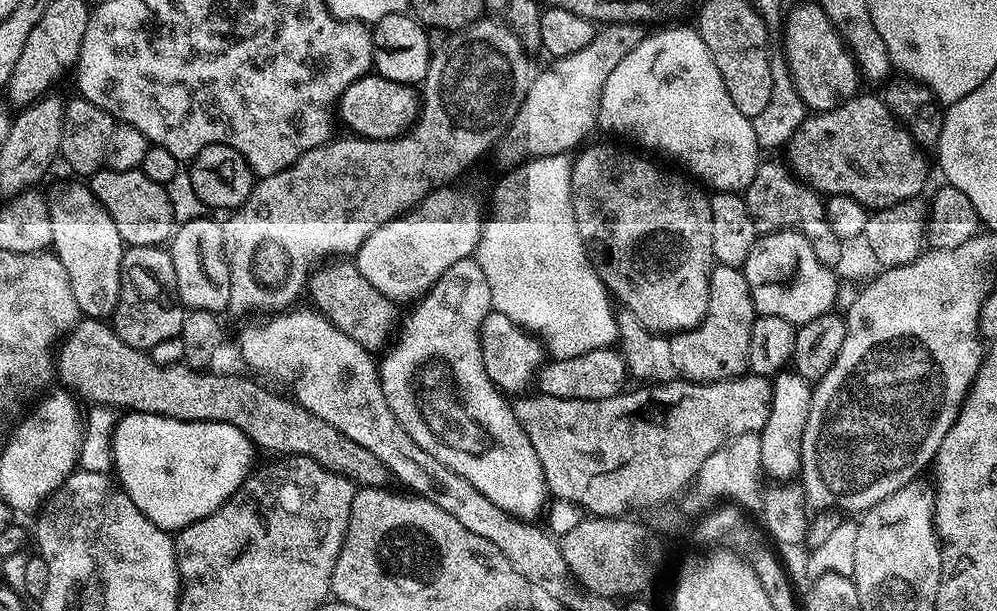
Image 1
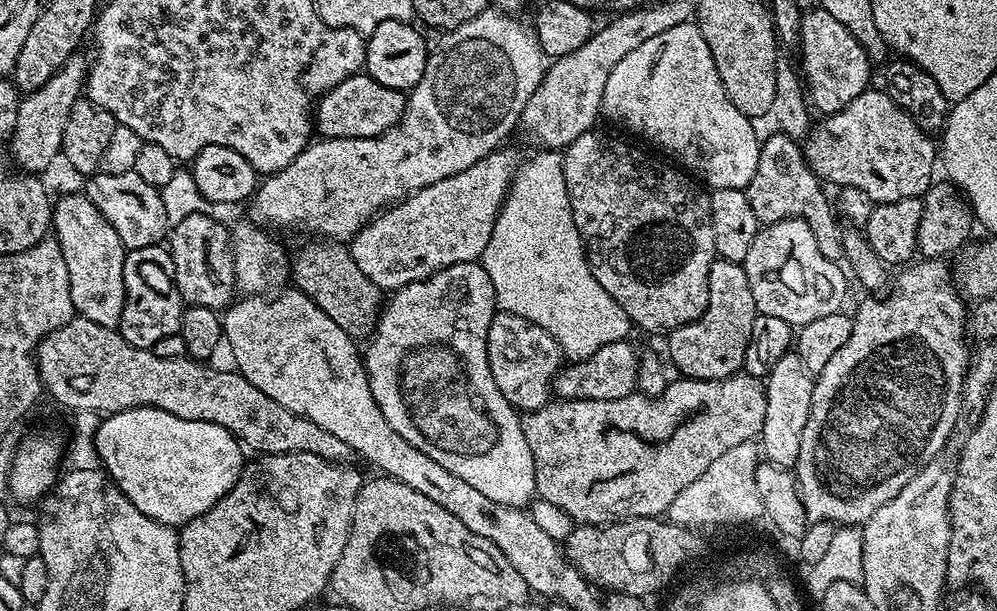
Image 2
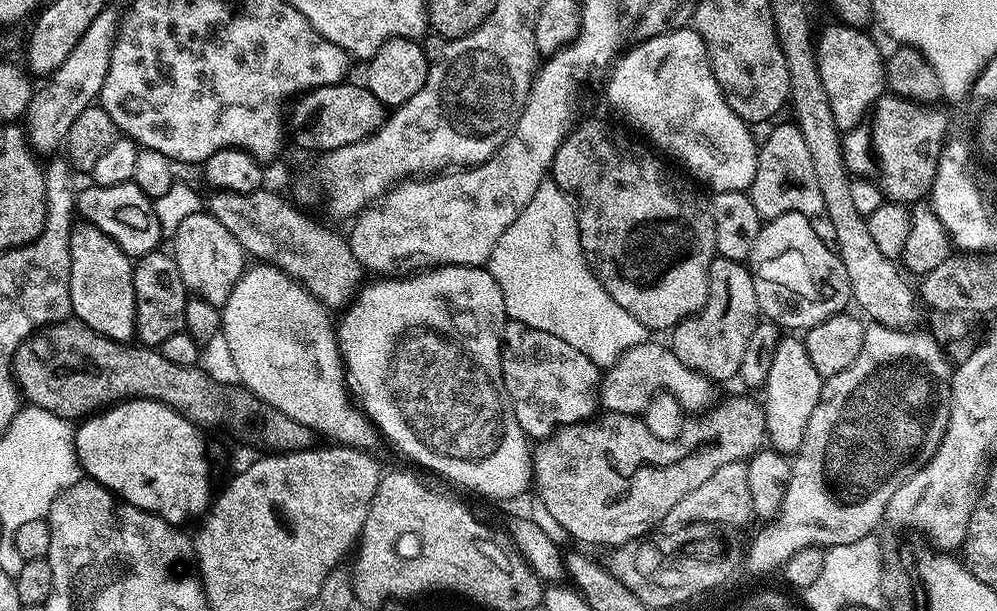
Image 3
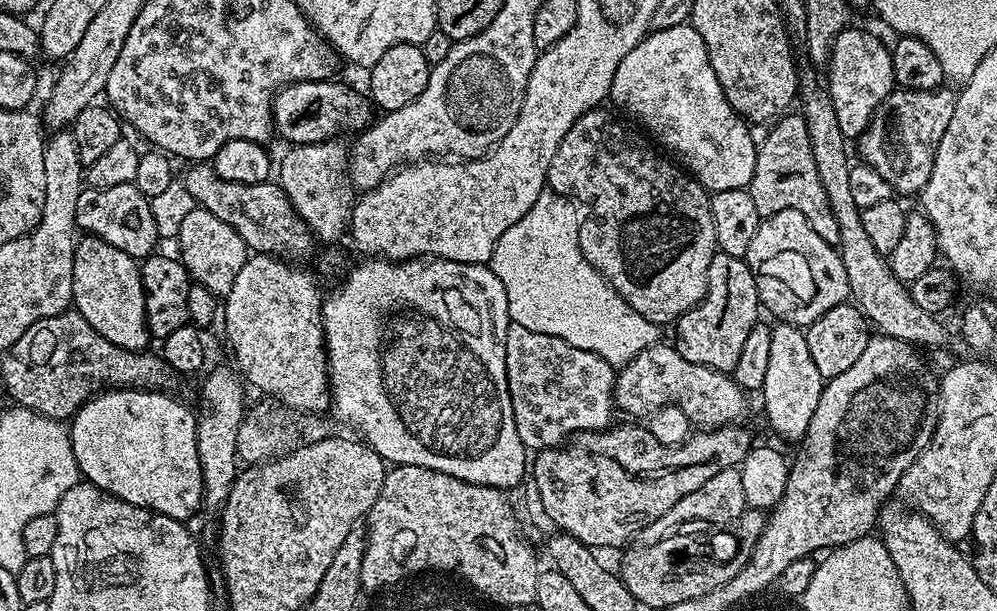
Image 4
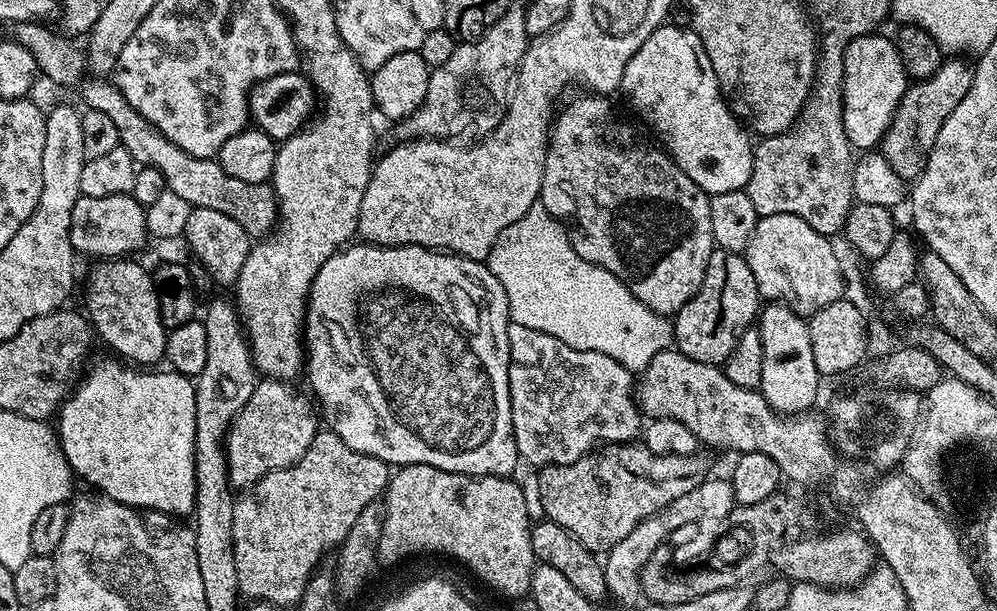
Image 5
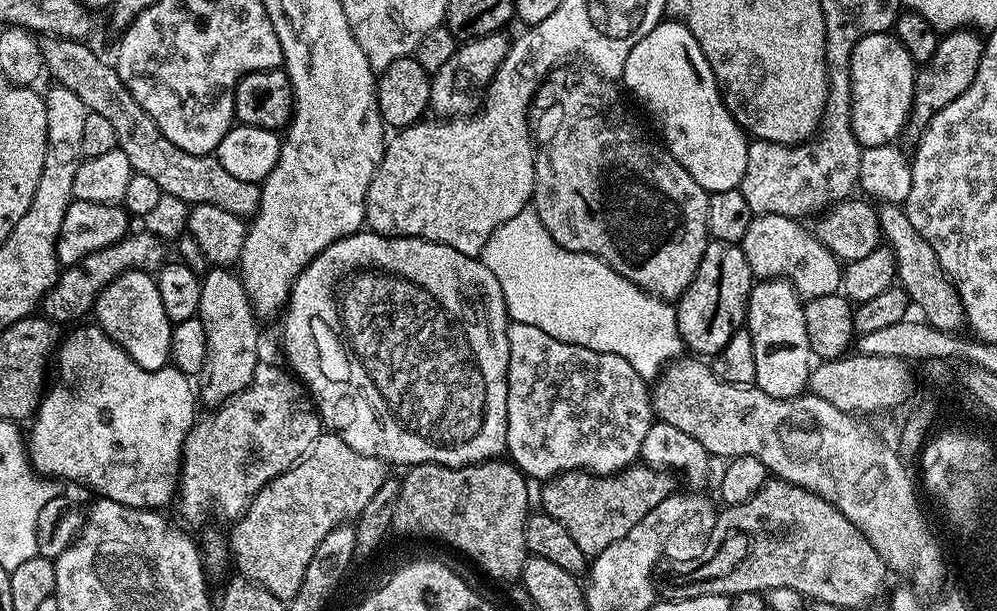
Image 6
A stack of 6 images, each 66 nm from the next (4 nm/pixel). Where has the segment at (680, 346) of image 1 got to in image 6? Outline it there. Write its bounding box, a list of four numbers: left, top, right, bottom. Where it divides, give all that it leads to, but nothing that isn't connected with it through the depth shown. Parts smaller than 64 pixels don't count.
[674,240,753,358]

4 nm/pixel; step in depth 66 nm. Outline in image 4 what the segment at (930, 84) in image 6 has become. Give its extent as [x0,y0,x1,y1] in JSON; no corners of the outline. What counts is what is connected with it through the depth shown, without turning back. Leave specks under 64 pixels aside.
[858,86,957,197]

